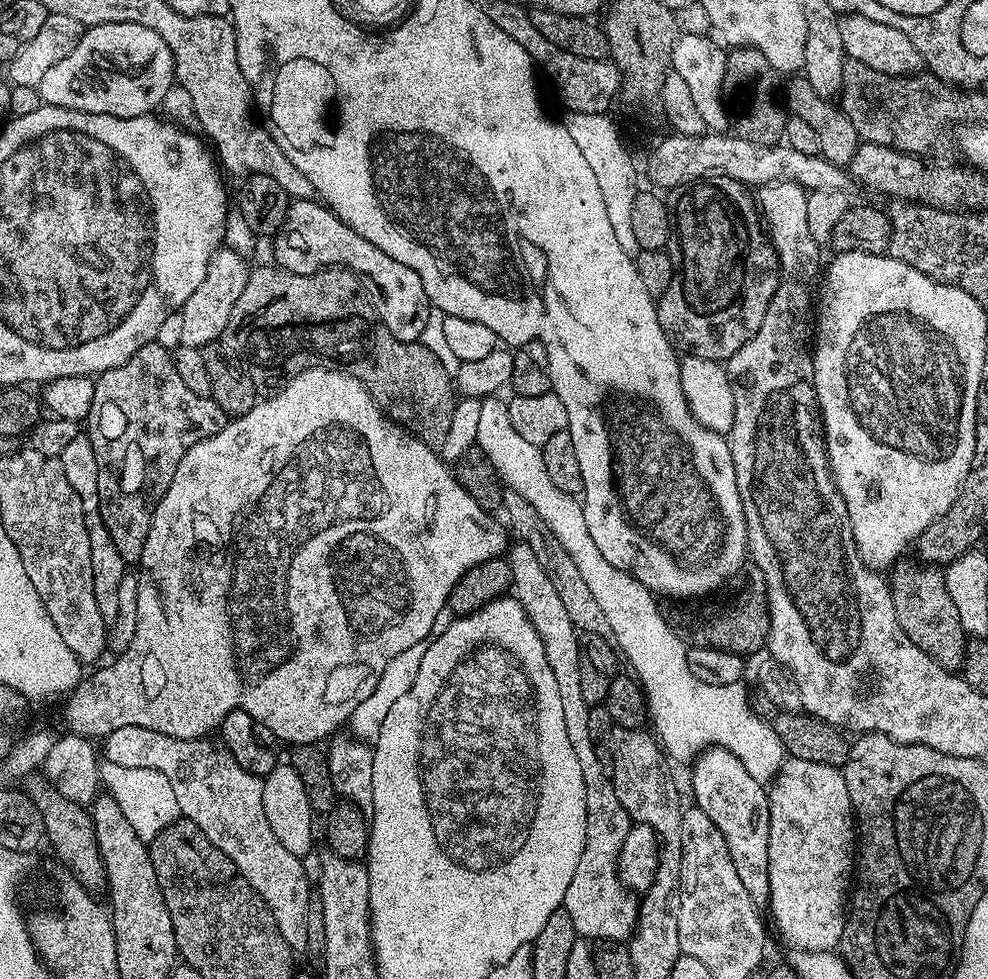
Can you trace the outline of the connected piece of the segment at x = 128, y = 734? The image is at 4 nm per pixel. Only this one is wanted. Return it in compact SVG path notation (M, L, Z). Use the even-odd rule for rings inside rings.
M121 726L119 730L103 737L102 756L104 760L114 762L118 766L138 766L149 768L158 774L166 774L166 779L178 798L181 817L194 822L194 826L198 826L198 830L202 830L202 834L206 834L206 838L210 838L210 842L214 842L214 846L218 846L218 850L222 850L222 854L226 854L226 858L234 862L242 878L250 882L250 886L262 898L262 902L266 902L270 914L274 914L274 922L278 922L278 934L286 938L286 946L290 946L296 954L305 951L307 903L313 889L308 886L305 861L290 854L290 850L286 850L286 846L282 846L282 842L274 838L274 830L270 830L270 822L266 822L266 810L262 806L264 782L261 777L238 766L238 762L219 739L175 740L170 738L170 734L146 730L146 726Z

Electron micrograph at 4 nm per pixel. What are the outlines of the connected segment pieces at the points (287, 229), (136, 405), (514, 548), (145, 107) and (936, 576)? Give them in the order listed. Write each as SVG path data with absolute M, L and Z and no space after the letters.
M319 199L292 200L282 226L271 237L270 244L276 255L275 263L287 272L314 274L323 268L339 266L356 273L374 297L374 310L380 315L386 330L402 342L411 344L419 341L422 330L426 330L430 305L422 278L418 278L410 266L394 262L394 258L390 258L390 254L382 254L374 242L366 242L362 234L350 230L350 226L346 226L346 222L337 218L331 208Z
M155 342L143 344L130 359L122 362L122 366L114 366L110 370L99 373L94 380L93 402L86 419L86 435L89 438L89 442L93 444L94 457L97 458L97 490L98 498L100 499L100 517L106 526L106 530L110 534L110 542L114 542L114 550L118 550L118 554L122 554L124 563L128 566L135 565L137 561L139 561L140 555L142 554L142 546L146 542L146 534L150 530L150 522L152 521L154 510L158 506L162 494L166 494L166 486L170 486L170 478L174 478L174 470L178 466L178 462L182 462L186 450L190 450L190 446L197 444L198 438L208 440L214 434L218 434L218 430L222 430L226 423L224 412L217 406L217 403L212 400L211 396L204 396L204 402L198 402L198 410L186 410L186 412L178 410L178 414L176 414L176 416L178 416L178 426L174 426L174 424L170 422L170 420L174 420L174 414L170 414L170 410L164 410L164 406L160 404L160 402L162 402L162 394L158 392L156 384L150 384L150 382L154 382L152 372L164 370L164 355L168 352L169 349L163 348L161 344Z
M513 543L506 553L506 559L512 571L511 595L524 607L526 618L534 626L538 638L542 638L546 662L550 662L550 670L554 670L554 678L560 684L566 730L572 736L574 754L578 754L578 762L582 762L582 778L586 782L586 846L582 850L582 858L578 858L578 870L574 870L574 878L570 878L570 886L566 886L566 898L562 906L574 922L577 937L589 942L624 942L636 928L638 900L620 879L618 865L622 842L634 821L626 814L622 802L618 802L618 794L609 773L594 756L590 736L587 734L590 705L582 698L582 686L578 682L580 636L574 623L570 622L549 575L542 570L537 556L529 546Z
M106 22L93 28L84 28L78 46L74 46L74 50L70 50L62 62L46 70L39 87L40 99L44 104L59 108L106 114L125 120L155 113L163 105L166 94L173 91L175 79L176 63L170 54L170 46L166 46L161 36L154 34L154 30L138 26L135 22Z
M908 559L897 560L890 569L890 591L898 626L902 626L906 638L910 638L914 646L930 654L930 658L947 672L963 669L966 633L962 630L962 622L958 622L954 602L950 602L943 571L936 566L925 566L919 559Z

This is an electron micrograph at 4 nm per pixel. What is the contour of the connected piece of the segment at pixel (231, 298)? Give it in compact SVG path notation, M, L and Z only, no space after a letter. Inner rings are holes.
M227 246L220 247L210 258L210 266L206 270L206 278L186 298L186 302L180 307L182 318L182 344L202 349L208 344L217 343L221 339L226 322L229 321L230 310L234 310L234 302L238 302L242 290L246 290L248 273L250 271L249 261L245 257Z

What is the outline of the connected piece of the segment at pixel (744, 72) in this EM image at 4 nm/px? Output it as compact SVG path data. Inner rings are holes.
M736 46L728 52L722 92L731 103L733 100L740 104L740 109L734 112L735 135L746 138L746 142L754 142L754 146L773 147L784 140L788 116L785 105L778 99L776 79L778 73L770 66L770 62L766 62L766 54L762 54L762 50Z

